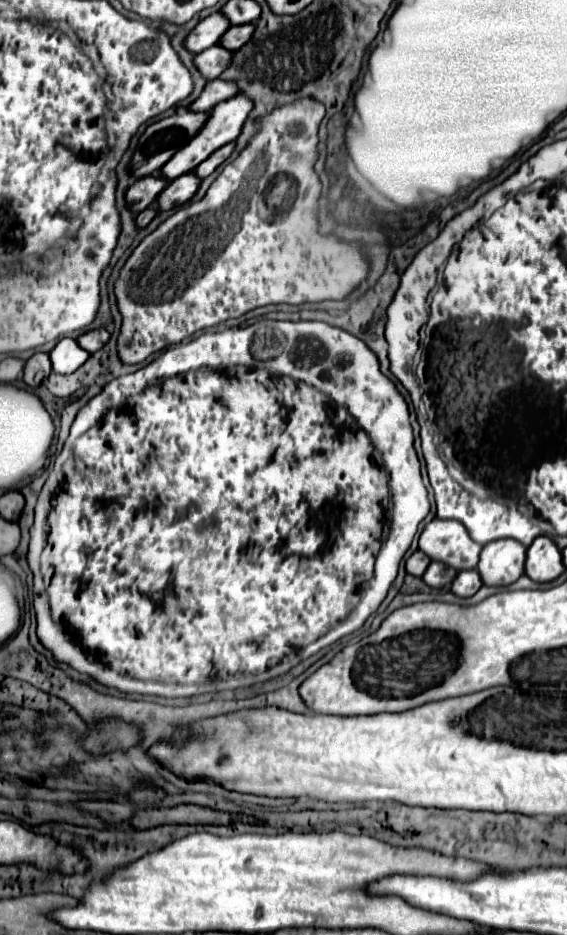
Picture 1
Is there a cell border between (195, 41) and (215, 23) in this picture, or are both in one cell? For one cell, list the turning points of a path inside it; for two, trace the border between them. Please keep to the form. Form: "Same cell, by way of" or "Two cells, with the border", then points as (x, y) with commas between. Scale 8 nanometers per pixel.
Same cell, by way of (209, 37)

